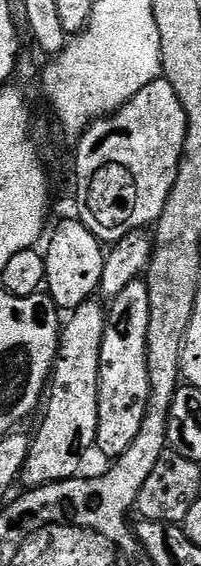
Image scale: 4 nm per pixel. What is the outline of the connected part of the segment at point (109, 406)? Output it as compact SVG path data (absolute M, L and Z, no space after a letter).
M141 279L132 282L109 305L106 314L104 342L100 346L100 390L98 391L98 421L96 448L113 462L136 442L144 414L148 410L150 382L148 380L148 330L150 298Z

